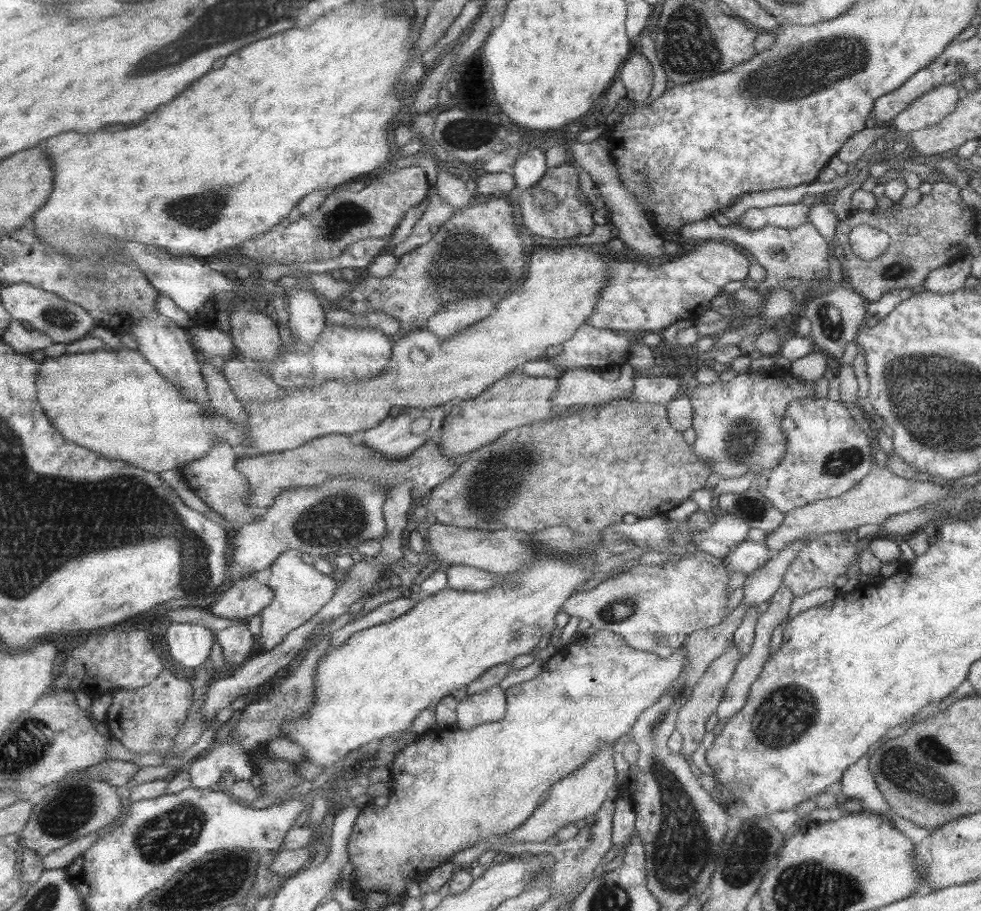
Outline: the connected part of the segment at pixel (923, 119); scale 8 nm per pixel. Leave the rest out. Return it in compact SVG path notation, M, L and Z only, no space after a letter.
M938 85L898 113L892 120L892 128L909 133L938 124L956 109L959 100L954 85Z

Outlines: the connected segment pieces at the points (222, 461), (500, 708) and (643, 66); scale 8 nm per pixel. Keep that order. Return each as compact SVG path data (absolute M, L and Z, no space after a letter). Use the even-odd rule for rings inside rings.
M218 440L202 458L188 462L188 466L180 470L181 477L191 486L196 496L199 496L212 511L218 512L228 520L233 529L252 523L258 517L248 511L246 497L250 495L250 488L248 488L246 478L234 468L236 459L232 446Z
M498 685L480 694L468 695L460 700L457 707L457 725L460 730L470 730L479 725L490 722L498 722L504 719L507 708L505 691Z
M640 52L632 54L621 66L617 79L627 90L626 98L636 103L646 101L651 95L653 83L653 70L648 57Z

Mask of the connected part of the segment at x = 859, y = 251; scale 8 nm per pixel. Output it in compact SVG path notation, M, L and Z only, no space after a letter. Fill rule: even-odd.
M856 225L850 228L850 250L862 260L874 260L885 254L889 244L889 237L878 228L870 225Z

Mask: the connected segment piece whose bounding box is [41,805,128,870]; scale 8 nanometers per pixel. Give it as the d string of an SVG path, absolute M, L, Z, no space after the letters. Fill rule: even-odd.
M124 805L121 808L120 815L107 826L100 828L96 832L92 832L87 836L82 836L76 840L70 841L70 843L56 849L50 851L48 855L42 857L42 866L46 870L48 869L59 869L65 868L68 864L72 864L72 861L80 856L83 852L86 852L88 848L92 848L92 844L96 842L96 840L102 839L106 834L113 832L115 829L118 829L124 822L128 816L128 806Z

